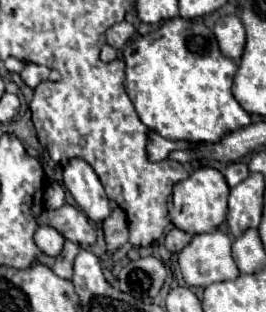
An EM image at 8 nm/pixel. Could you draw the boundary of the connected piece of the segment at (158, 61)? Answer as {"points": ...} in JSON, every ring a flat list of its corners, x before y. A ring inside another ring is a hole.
{"points":[[174,17,160,29,124,47,126,93,140,121,166,139,216,143,224,135,248,127,250,115,232,95,236,61,222,55,214,33,200,21]]}

